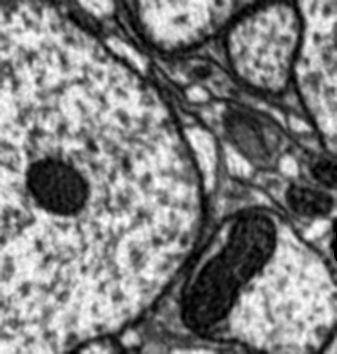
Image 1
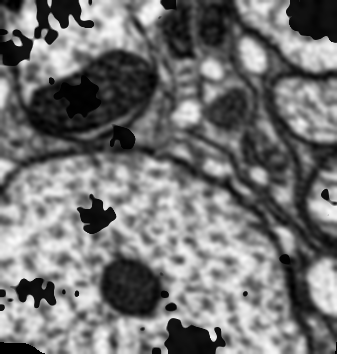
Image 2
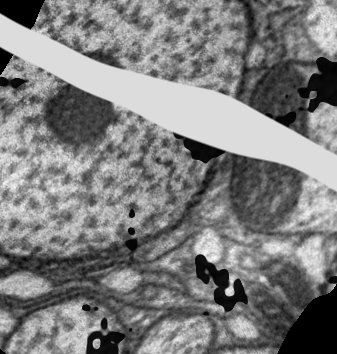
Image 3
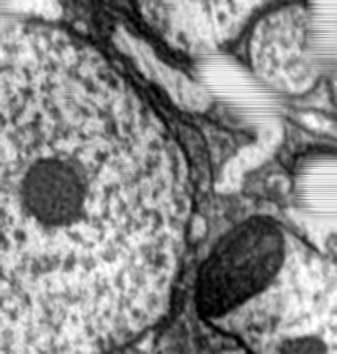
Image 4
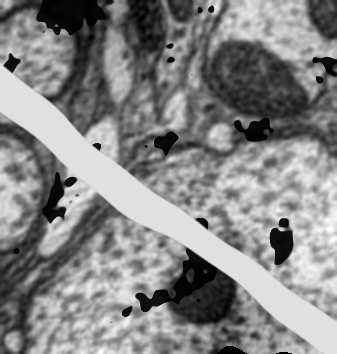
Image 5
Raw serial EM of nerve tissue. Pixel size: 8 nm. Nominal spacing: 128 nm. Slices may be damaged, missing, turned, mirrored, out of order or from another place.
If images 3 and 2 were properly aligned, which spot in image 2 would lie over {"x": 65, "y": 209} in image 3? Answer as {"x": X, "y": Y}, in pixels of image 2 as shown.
{"x": 214, "y": 262}

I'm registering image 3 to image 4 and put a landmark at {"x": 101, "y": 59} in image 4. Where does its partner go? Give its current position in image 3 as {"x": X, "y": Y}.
{"x": 33, "y": 251}

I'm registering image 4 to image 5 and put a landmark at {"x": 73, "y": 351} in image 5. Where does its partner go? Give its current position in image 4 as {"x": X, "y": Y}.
{"x": 20, "y": 69}

